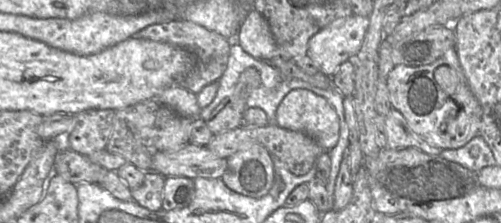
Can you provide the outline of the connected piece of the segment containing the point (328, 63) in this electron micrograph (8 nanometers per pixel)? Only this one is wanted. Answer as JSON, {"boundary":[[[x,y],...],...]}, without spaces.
{"boundary":[[[368,16],[338,19],[315,34],[306,55],[320,72],[332,77],[338,67],[359,51],[369,26]]]}

